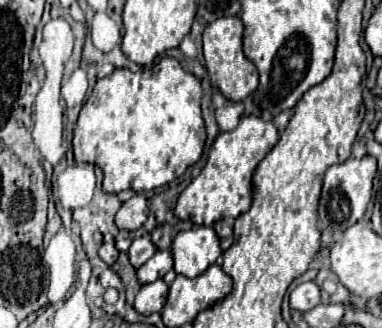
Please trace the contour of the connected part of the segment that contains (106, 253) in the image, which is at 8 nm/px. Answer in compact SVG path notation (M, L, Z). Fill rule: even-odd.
M105 242L101 248L99 248L99 256L101 256L101 260L105 262L105 264L113 264L115 260L117 260L117 248L115 248L115 244L111 244L111 242Z

